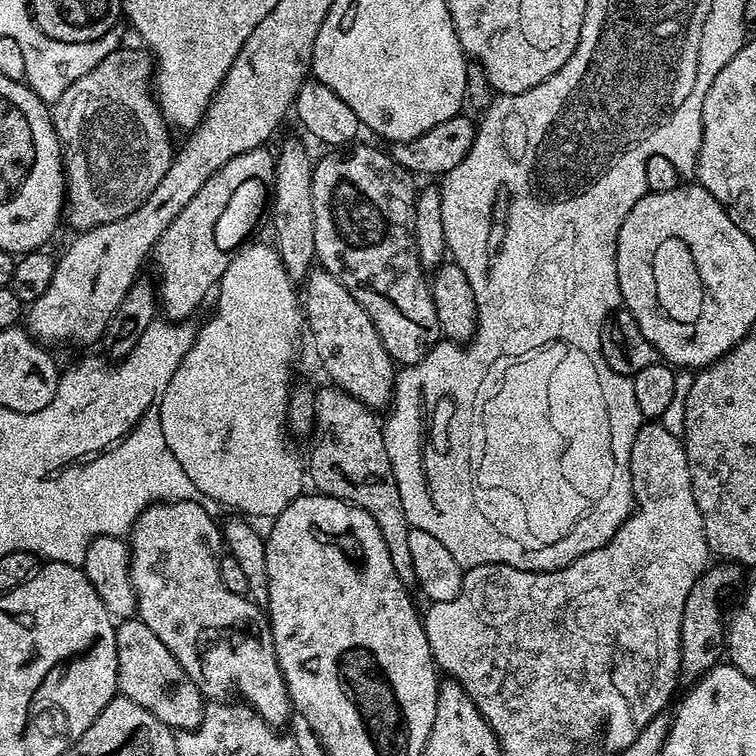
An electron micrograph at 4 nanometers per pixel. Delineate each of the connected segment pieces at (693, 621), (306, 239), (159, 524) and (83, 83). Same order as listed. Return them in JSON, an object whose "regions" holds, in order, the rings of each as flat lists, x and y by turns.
{"regions":[[[720,562,705,570,694,582,682,610,680,627,680,680,691,686,709,672,715,664,721,663,726,652,726,624,720,620,720,603,728,596,728,587,740,580,741,565]],[[288,140,275,153,276,178,270,185,270,216,276,231,274,247,283,260,287,274,294,282,305,281,314,266,314,194,312,193,312,170,314,156,300,140]],[[199,499,195,500,169,500,167,502,157,502,152,504,147,511,143,512,136,521,132,523,130,533,130,551,132,554,132,585,136,591,136,610,138,618,146,626,150,626,150,630,154,630,154,634,158,634,158,638,162,638,162,646,166,646,166,650,170,650,170,654,174,654,174,658,178,658,178,662,182,666,182,670,186,670,186,674,190,674,190,678,200,687,200,693,212,702,224,702,229,699,231,692,237,692,239,699,248,707,253,708,266,723,273,726,281,726,288,720,288,715,293,715,294,709,292,699,288,696,288,687,284,681,282,670,276,661,276,651,274,650,274,638,272,637,272,627,268,624,268,617,265,609,259,604,255,604,247,596,239,596,230,590,226,590,226,586,222,583,222,570,220,569,220,557,225,551,224,537,222,528,219,523,212,521,212,516,206,509,200,505]],[[121,46,114,49,110,54,106,54,106,58,102,58,102,62,98,62,98,66,94,66,94,70,90,70,90,74,82,74,82,78,78,78,78,82,74,82,74,86,70,86,66,90,66,94,62,94,62,98,58,98,55,104,51,105,52,125,56,131,56,137,60,143,60,155,64,161,66,220,67,223,69,220,76,227,74,228,76,230,98,227,98,225,104,223,117,222,120,218,126,218,127,215,134,213,134,210,138,210,146,198,149,198,150,192,158,186,158,182,162,181,167,168,171,165,174,155,174,144,172,148,171,136,173,133,170,131,168,121,161,114,160,105,157,104,153,89,150,87,154,80,154,57,151,52,143,47,140,48]]]}

